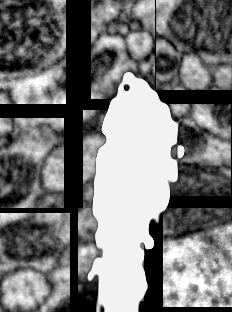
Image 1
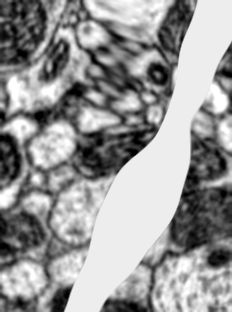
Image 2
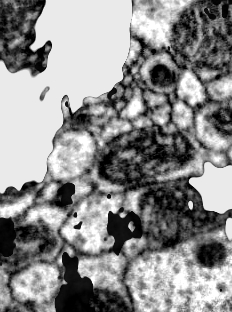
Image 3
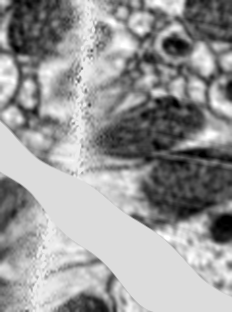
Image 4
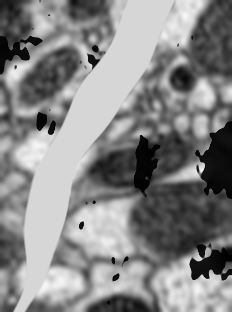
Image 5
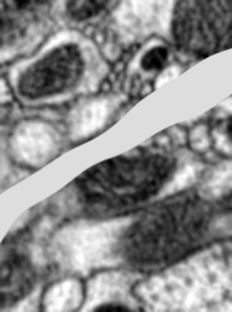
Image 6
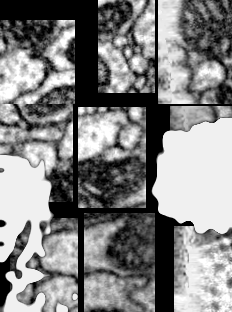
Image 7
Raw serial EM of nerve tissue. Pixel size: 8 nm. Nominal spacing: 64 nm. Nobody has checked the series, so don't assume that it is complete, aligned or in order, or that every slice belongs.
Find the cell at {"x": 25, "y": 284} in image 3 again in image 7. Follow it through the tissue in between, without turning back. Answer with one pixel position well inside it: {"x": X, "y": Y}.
{"x": 62, "y": 293}

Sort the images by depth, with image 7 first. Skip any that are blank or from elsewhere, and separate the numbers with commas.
7, 6, 5, 4, 3, 2, 1

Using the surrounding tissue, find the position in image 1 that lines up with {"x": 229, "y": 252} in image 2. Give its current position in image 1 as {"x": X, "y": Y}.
{"x": 227, "y": 241}

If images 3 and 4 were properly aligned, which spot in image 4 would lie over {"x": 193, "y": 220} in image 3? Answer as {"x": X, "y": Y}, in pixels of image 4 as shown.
{"x": 208, "y": 191}

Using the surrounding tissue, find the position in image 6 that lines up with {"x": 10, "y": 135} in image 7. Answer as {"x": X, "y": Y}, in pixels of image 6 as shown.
{"x": 2, "y": 112}

